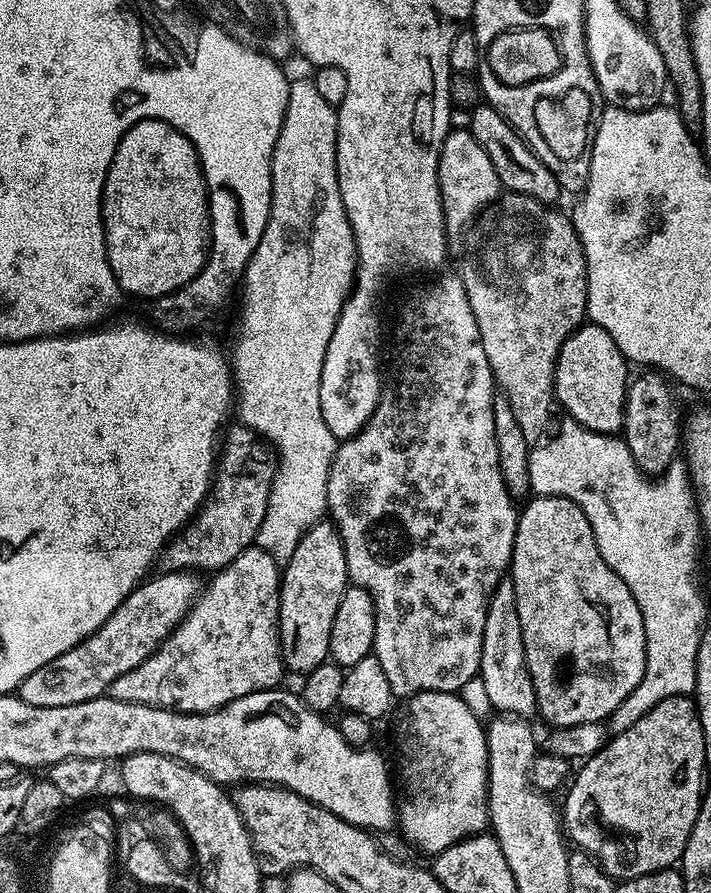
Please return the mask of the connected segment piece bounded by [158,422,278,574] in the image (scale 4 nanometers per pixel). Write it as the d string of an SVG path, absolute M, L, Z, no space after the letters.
M239 422L232 423L227 425L223 433L214 460L212 483L197 507L196 515L165 543L159 553L158 564L161 569L212 574L234 562L238 554L255 545L262 518L266 518L266 502L270 502L270 486L274 482L278 461L272 445L254 429Z

